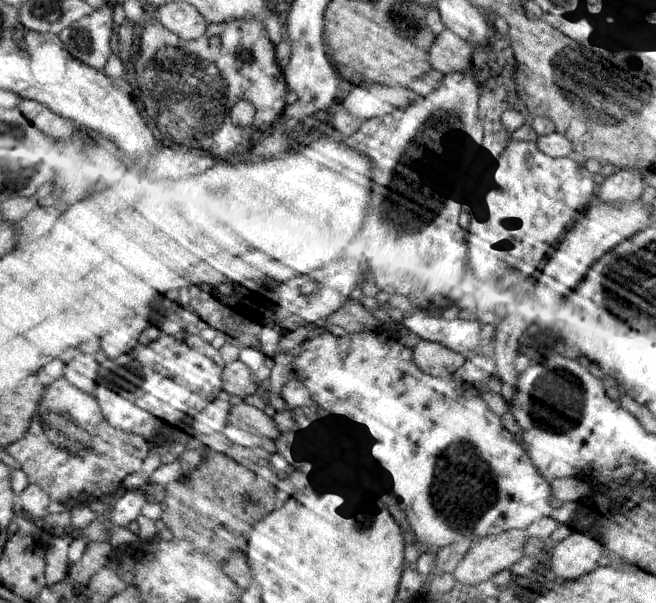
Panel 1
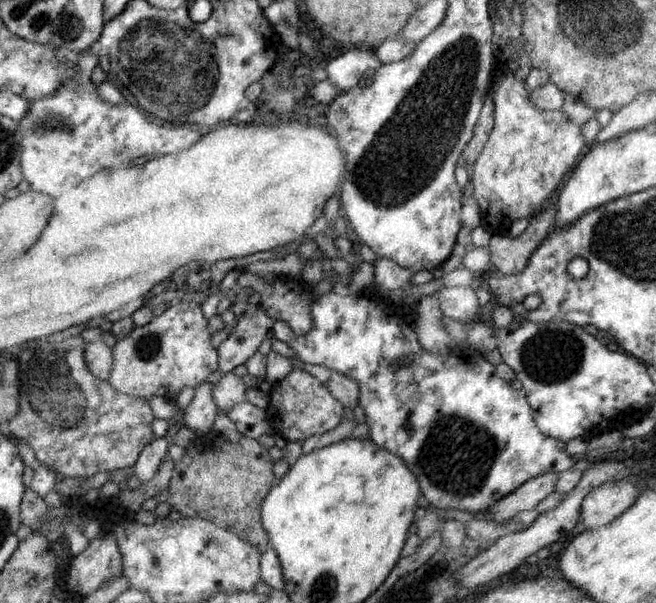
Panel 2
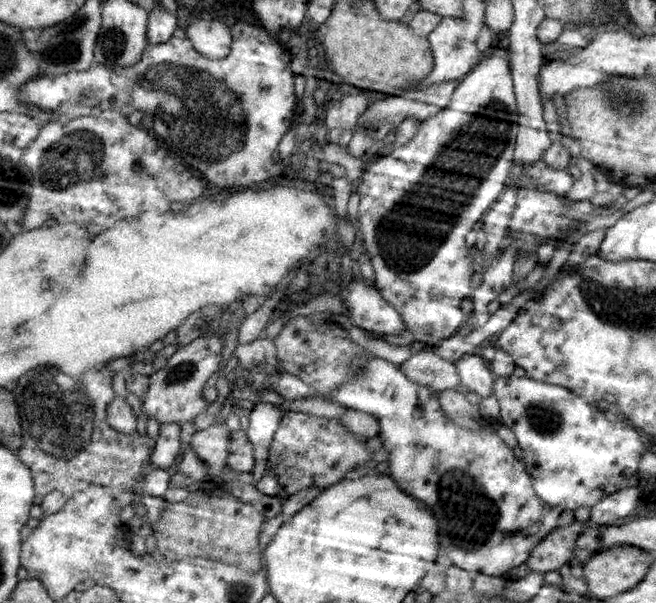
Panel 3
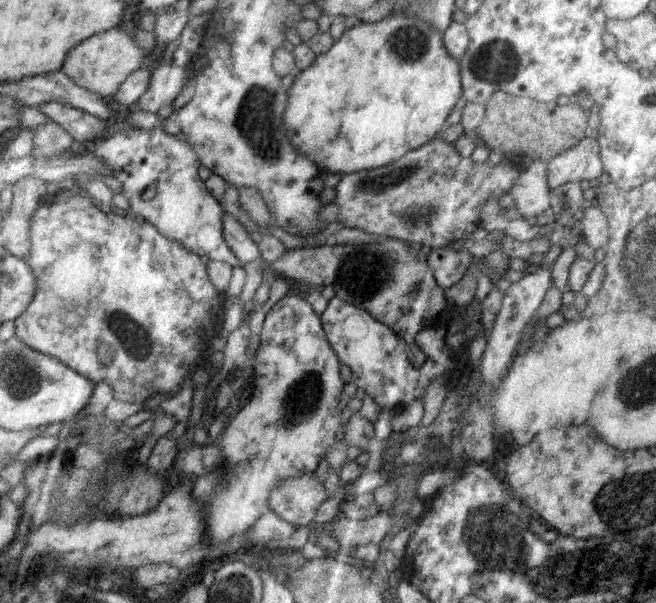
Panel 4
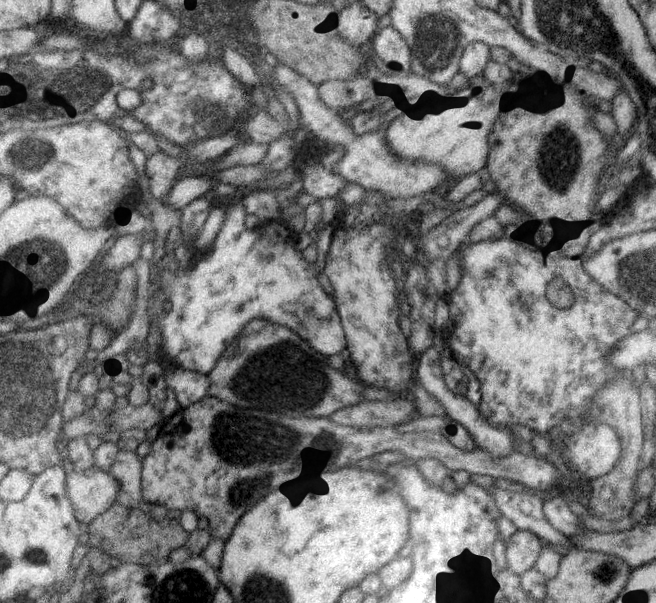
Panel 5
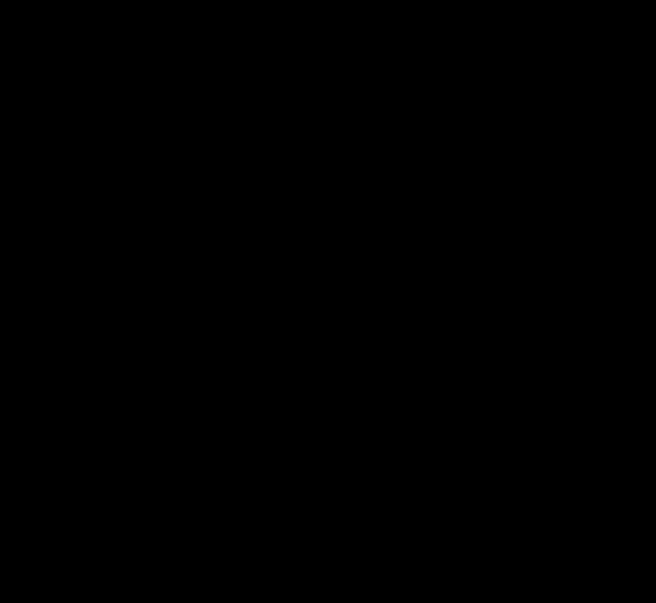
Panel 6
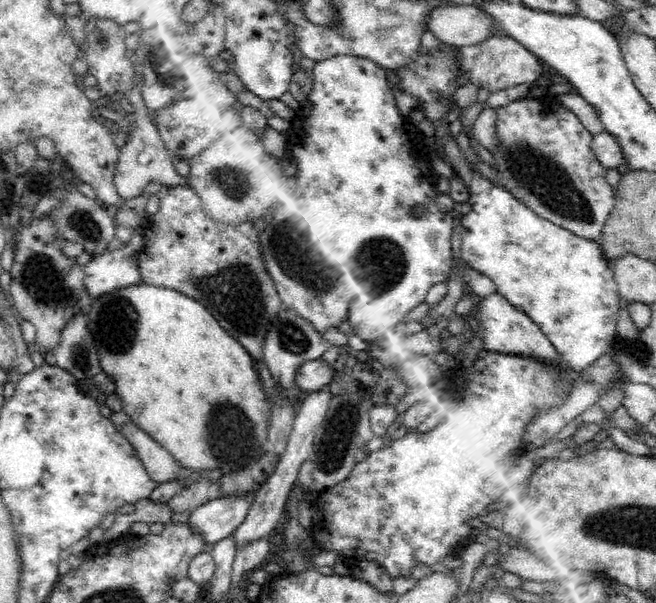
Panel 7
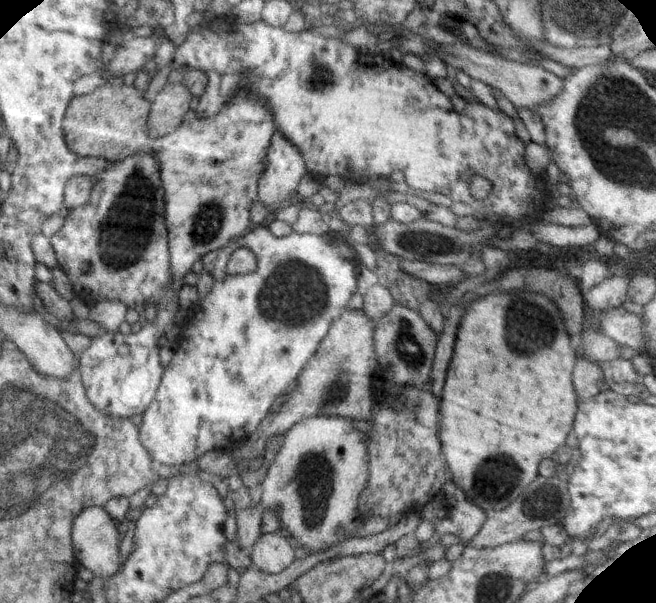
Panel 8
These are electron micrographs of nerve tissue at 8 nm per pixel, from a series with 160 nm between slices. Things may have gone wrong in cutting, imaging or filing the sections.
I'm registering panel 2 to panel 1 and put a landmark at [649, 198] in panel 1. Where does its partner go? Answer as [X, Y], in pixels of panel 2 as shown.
[649, 149]

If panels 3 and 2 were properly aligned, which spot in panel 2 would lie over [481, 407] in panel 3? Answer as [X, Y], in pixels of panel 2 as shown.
[473, 351]

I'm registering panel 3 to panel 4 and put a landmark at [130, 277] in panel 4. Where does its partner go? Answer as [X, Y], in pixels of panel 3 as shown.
[589, 348]

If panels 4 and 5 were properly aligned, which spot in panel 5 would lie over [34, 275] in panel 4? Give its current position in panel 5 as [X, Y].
[629, 366]

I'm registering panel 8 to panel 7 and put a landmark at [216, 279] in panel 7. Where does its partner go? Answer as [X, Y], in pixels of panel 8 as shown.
[406, 424]

